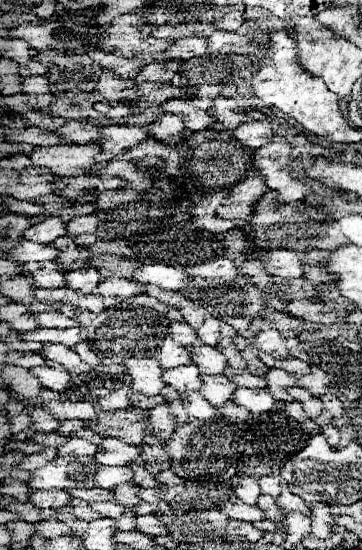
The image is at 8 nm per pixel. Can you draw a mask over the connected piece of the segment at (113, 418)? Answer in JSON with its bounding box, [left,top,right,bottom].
[88,407,150,445]

